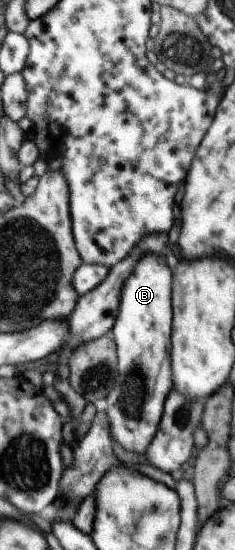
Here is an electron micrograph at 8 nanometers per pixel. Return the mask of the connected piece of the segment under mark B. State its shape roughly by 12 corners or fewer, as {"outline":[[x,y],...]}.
{"outline":[[149,252],[110,335],[111,435],[146,453],[173,386],[173,272]]}

